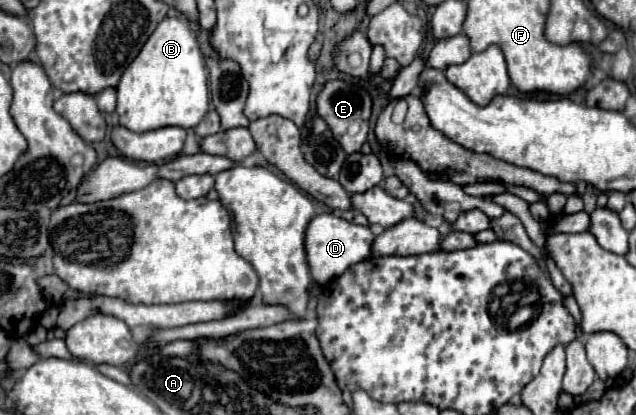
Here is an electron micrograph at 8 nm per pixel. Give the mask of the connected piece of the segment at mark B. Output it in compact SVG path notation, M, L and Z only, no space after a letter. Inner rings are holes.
M164 18L152 36L142 46L140 54L122 74L116 114L122 126L132 132L156 130L160 126L180 126L184 130L196 128L208 112L208 72L196 40L186 18Z

